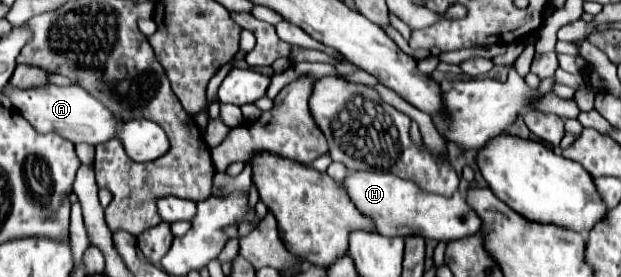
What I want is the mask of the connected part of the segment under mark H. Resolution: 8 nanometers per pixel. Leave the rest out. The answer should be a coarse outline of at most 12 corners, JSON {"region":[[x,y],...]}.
{"region":[[362,170],[342,186],[384,236],[458,240],[480,218],[456,192]]}

